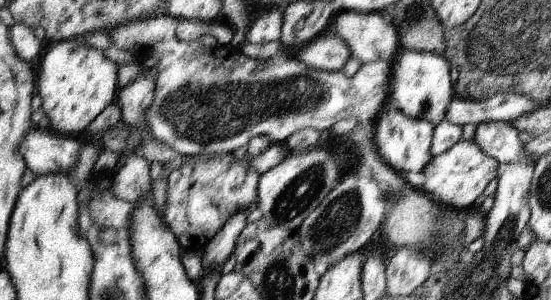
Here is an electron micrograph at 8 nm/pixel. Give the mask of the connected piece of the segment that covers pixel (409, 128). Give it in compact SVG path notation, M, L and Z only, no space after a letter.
M383 108L375 126L371 128L372 142L375 152L378 152L383 161L396 172L424 172L426 164L432 158L431 145L435 126L429 121L407 117L399 110Z

